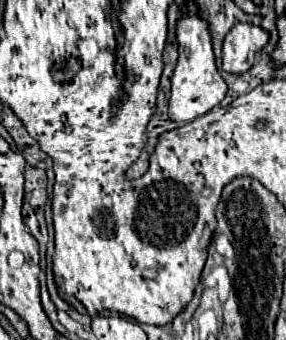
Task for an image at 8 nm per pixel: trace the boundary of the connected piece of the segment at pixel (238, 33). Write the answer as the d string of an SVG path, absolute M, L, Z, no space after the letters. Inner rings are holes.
M236 23L222 45L222 69L242 73L254 65L254 57L269 41L269 34L260 26Z

